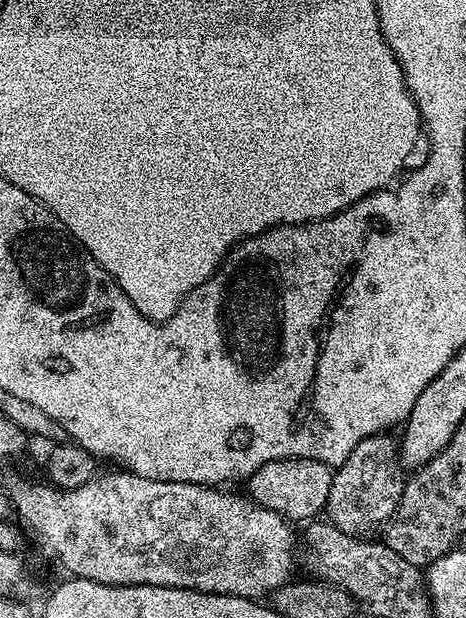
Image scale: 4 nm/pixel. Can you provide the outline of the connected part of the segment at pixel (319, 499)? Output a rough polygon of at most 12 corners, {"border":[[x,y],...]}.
{"border":[[265,462],[245,481],[256,504],[288,522],[326,509],[332,465]]}

